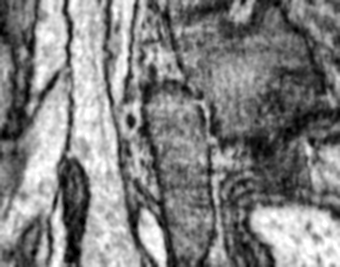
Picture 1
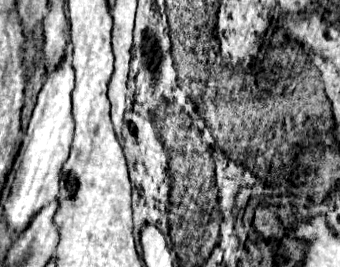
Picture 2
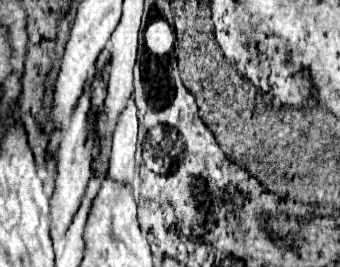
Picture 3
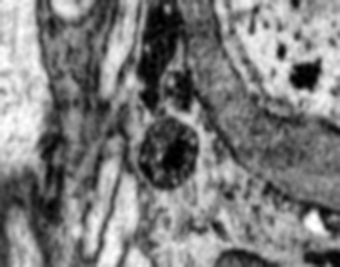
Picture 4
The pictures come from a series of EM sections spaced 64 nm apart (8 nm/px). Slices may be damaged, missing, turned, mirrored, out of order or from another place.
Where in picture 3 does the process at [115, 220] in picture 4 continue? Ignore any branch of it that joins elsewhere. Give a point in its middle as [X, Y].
[122, 161]

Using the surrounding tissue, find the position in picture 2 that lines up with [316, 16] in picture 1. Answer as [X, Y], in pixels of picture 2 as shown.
[317, 26]

